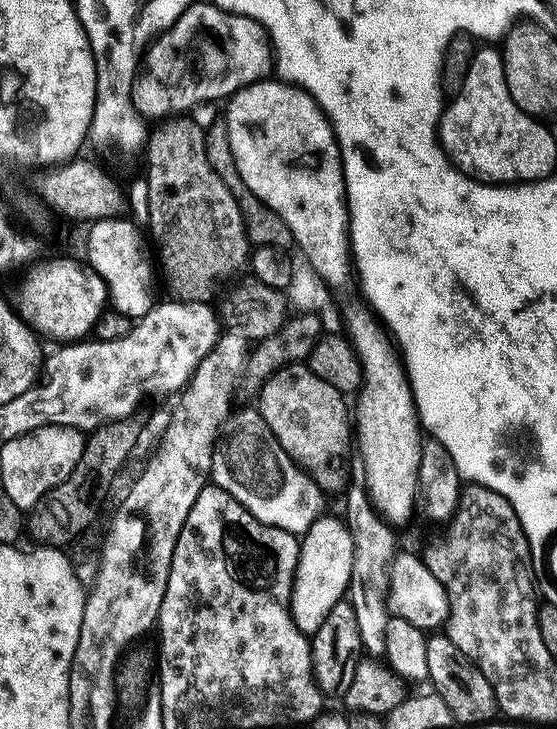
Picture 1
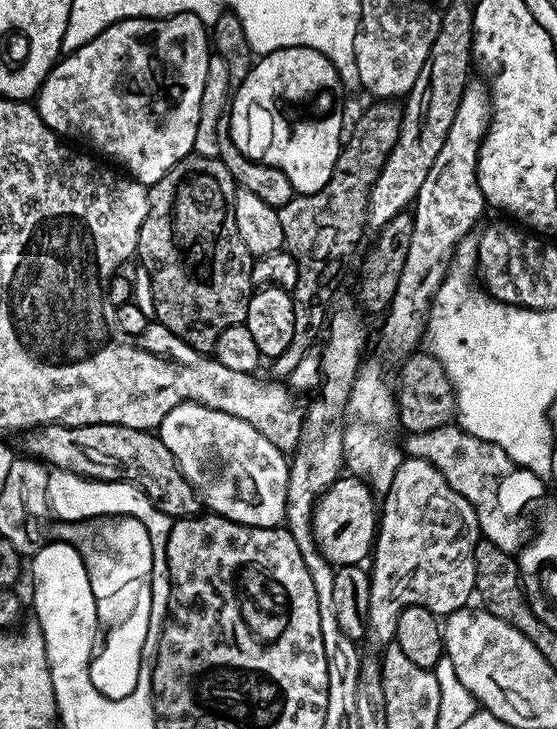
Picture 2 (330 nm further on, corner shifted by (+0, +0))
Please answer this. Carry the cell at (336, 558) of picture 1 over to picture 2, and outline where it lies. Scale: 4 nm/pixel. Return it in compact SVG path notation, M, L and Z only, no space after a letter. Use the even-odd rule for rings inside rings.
M348 474L320 496L312 515L316 547L333 566L363 565L369 559L378 531L378 500L367 484Z

